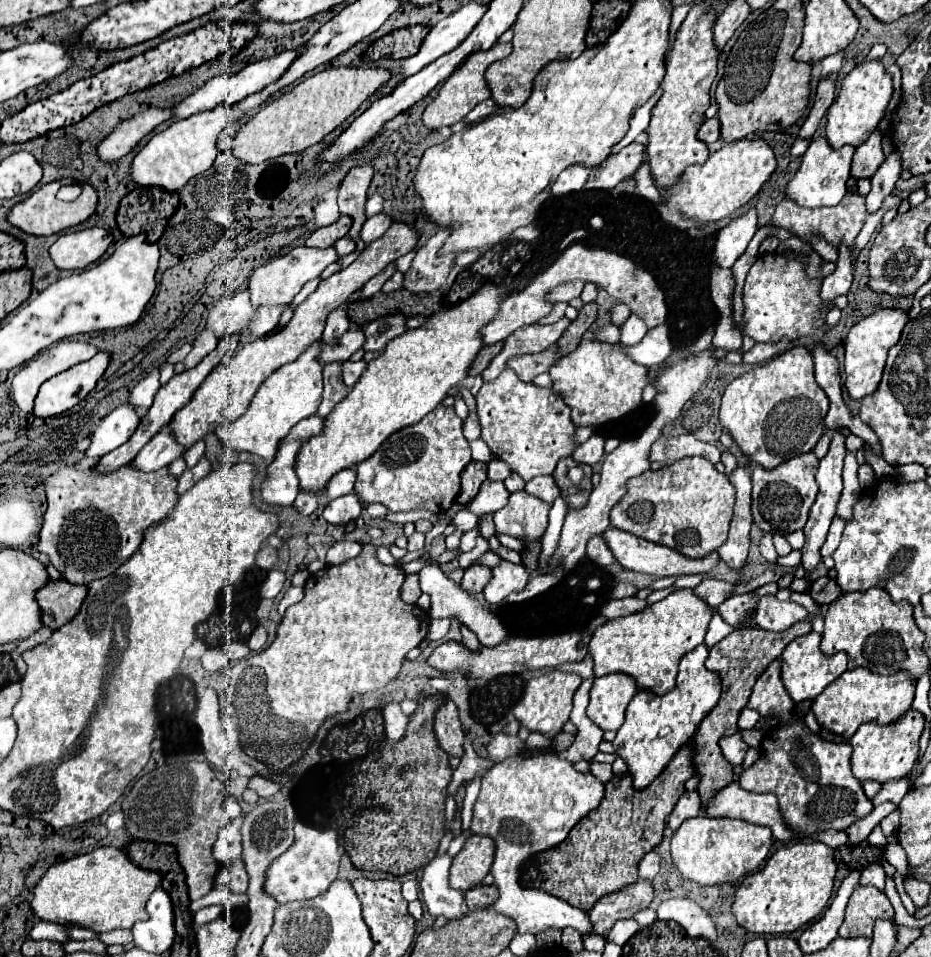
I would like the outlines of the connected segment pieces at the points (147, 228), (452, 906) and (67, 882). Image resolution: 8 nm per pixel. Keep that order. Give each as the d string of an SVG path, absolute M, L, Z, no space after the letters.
M135 187L119 205L117 225L125 237L145 233L149 241L155 243L163 235L167 221L177 211L177 205L177 193L165 193L157 187Z
M447 851L441 855L435 855L435 859L429 861L429 865L425 865L421 881L419 881L427 911L433 917L443 915L447 921L459 919L467 911L463 893L449 887L451 859L453 857Z
M99 847L91 853L71 857L67 861L59 861L47 869L43 879L33 889L35 897L31 901L33 913L39 919L51 921L51 923L63 923L63 925L75 925L85 927L95 933L113 931L113 929L131 929L137 921L143 921L147 917L145 905L149 901L149 895L161 885L161 877L157 873L149 873L147 869L141 869L139 865L133 865L123 849L117 847Z

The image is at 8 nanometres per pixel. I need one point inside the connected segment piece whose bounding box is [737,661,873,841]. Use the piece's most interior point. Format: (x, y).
(812, 778)

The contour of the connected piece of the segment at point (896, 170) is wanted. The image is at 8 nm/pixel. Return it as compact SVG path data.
M891 137L891 153L881 163L877 175L871 177L871 191L867 195L867 211L875 213L881 207L881 201L893 193L895 183L901 179L901 155L897 153L897 141Z

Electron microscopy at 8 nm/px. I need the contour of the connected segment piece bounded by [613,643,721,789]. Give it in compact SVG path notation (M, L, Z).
M701 643L681 659L677 685L673 691L655 697L655 693L649 693L649 689L639 689L631 699L625 723L613 739L613 747L615 753L625 759L635 789L647 787L665 769L665 765L673 759L679 747L683 747L695 735L699 723L719 701L721 681L717 681L717 673L709 673L709 669L705 669L707 655L709 647Z

